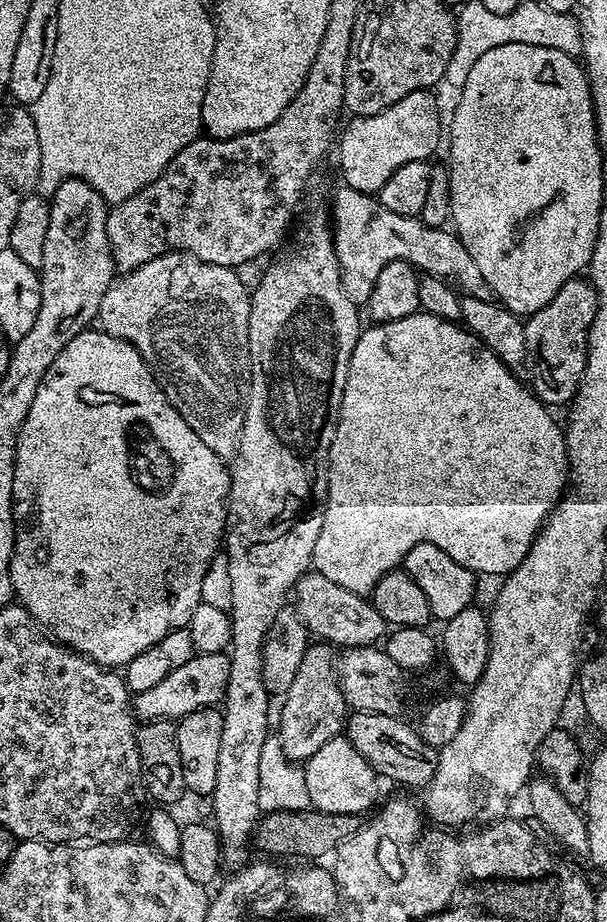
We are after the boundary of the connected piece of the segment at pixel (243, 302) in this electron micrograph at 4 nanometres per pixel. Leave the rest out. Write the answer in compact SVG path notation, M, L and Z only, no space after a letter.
M170 251L138 266L133 272L125 272L119 278L113 279L111 286L108 287L102 298L98 317L99 327L103 331L108 332L114 338L122 338L126 342L130 342L134 346L134 350L138 350L138 354L142 354L142 358L147 362L149 370L154 374L154 378L160 384L160 389L164 391L166 398L174 406L174 410L178 410L178 414L182 414L182 418L186 418L186 426L190 426L190 430L194 430L194 434L198 434L198 438L202 438L202 442L206 442L206 446L210 446L210 450L214 450L214 454L218 454L218 458L225 462L231 461L235 457L240 445L244 411L248 405L248 386L252 382L252 356L248 353L248 323L250 322L252 301L249 289L247 287L244 289L244 284L240 281L240 274L235 268L214 266L201 260L195 260L188 252Z

